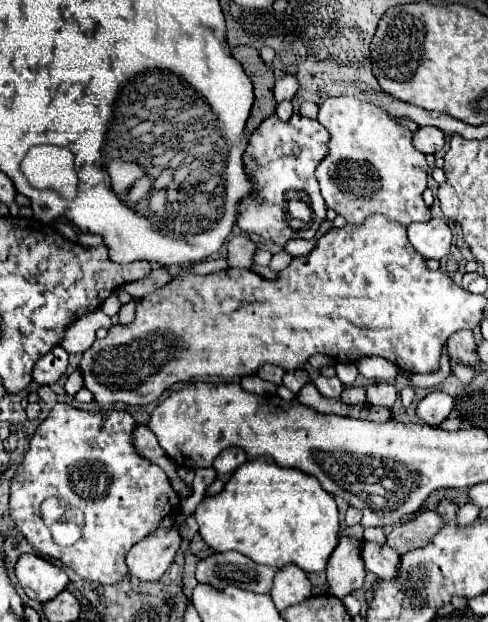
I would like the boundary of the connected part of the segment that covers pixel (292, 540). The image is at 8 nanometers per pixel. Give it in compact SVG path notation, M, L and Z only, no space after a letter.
M271 457L241 465L219 495L197 505L193 517L213 551L237 551L275 569L293 563L305 573L323 571L339 541L335 499L319 485L317 477L279 467Z

